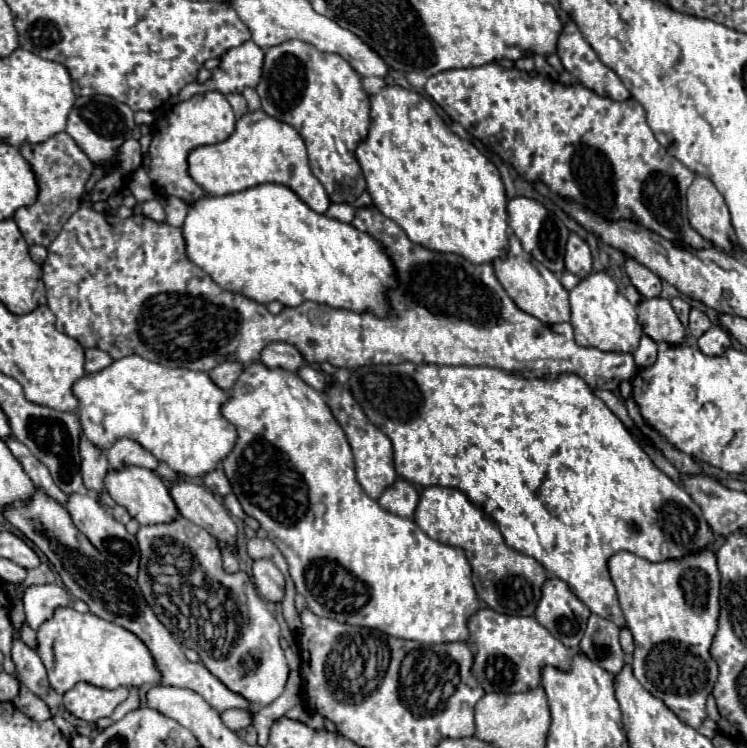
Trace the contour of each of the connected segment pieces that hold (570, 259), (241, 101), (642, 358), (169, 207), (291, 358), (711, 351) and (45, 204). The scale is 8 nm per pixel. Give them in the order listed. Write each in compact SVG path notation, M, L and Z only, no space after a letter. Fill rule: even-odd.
M575 232L569 234L567 246L565 246L565 270L575 274L575 276L579 276L579 278L587 278L589 272L591 272L589 246Z
M229 94L227 100L229 100L229 104L231 104L237 118L241 118L247 112L247 102L245 102L245 98L241 94Z
M643 336L639 348L633 352L633 358L635 358L637 367L650 366L657 358L657 344L651 338Z
M165 196L163 198L163 206L165 206L165 214L167 214L167 222L171 226L181 226L185 216L187 216L187 210L189 210L189 204L185 204L181 198L171 198L171 196Z
M273 342L269 344L263 352L261 352L261 362L269 368L285 368L285 370L293 370L297 372L299 366L305 364L303 354L285 342Z
M711 326L697 342L699 342L701 352L707 354L707 356L719 356L731 346L729 334L719 326Z
M59 132L41 144L23 144L19 148L19 152L33 168L33 174L35 174L35 180L39 186L39 194L37 194L35 204L19 208L13 216L13 220L17 222L25 242L29 246L39 244L39 246L47 248L55 240L55 236L59 234L59 230L67 222L67 218L71 218L71 214L79 208L81 194L85 190L85 182L89 180L95 164L83 154L83 150L75 144L75 140L67 132Z

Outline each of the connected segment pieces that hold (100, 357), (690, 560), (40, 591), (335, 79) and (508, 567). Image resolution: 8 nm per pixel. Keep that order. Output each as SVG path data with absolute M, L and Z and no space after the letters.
M87 348L85 350L85 372L87 374L93 374L93 372L107 368L111 362L113 362L111 356L99 348Z
M711 550L687 554L687 558L671 558L667 562L649 562L631 552L617 552L607 562L611 580L617 588L619 604L625 614L627 626L635 638L633 674L653 696L661 698L685 724L699 728L705 720L705 698L711 694L717 680L717 662L711 658L709 648L717 632L719 618L719 570Z
M57 584L27 586L23 590L25 620L33 630L37 630L47 618L51 618L57 606L69 606L67 592Z
M289 40L265 50L263 74L255 90L261 98L263 112L267 112L269 116L281 122L287 122L301 134L307 146L311 172L325 186L329 200L353 204L361 196L361 192L365 192L365 178L361 174L359 162L355 160L355 148L363 138L367 138L371 124L369 94L361 86L361 76L341 56L319 52L315 46L301 40Z
M429 486L419 496L419 506L413 516L415 524L433 540L465 550L473 568L473 586L479 600L501 614L533 616L541 598L541 586L547 580L545 568L531 556L511 550L495 520L477 508L461 490Z

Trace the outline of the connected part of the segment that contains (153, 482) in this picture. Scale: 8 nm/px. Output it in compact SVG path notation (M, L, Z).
M137 466L123 468L123 470L109 470L105 478L105 490L119 506L127 508L131 518L135 518L139 524L163 524L163 522L173 522L175 518L181 518L169 494L169 488L153 470L137 468Z

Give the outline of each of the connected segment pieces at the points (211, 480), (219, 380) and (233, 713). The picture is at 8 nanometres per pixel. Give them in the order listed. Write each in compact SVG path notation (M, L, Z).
M215 468L213 472L205 474L203 476L203 484L213 492L213 494L219 494L219 496L227 496L231 492L231 484L227 482L225 474L223 474L223 468Z
M223 362L223 364L215 366L215 368L209 372L209 378L211 378L221 390L229 392L241 372L243 372L243 366L241 366L239 362Z
M237 708L235 710L225 710L221 714L221 718L223 718L223 724L233 732L237 732L241 728L247 728L253 722L253 716L251 716L249 710L237 710Z

